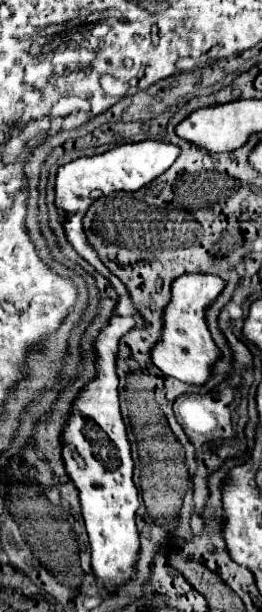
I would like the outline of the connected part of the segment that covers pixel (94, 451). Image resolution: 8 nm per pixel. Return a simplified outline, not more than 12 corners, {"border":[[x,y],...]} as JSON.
{"border":[[121,280],[95,340],[95,378],[63,428],[93,572],[135,572],[139,494],[115,354],[143,326]]}

